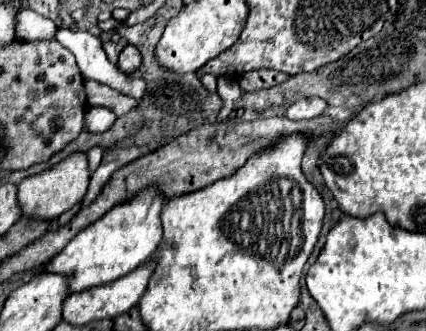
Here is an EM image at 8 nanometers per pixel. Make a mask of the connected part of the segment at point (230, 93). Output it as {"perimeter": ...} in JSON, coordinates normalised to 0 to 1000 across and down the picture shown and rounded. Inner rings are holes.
{"perimeter":[[[509,236],[509,278],[523,296],[523,326],[519,326],[514,350],[509,350],[509,363],[519,369],[519,363],[533,363],[533,350],[542,344],[552,308],[566,290],[566,266],[561,266],[552,236]]]}

